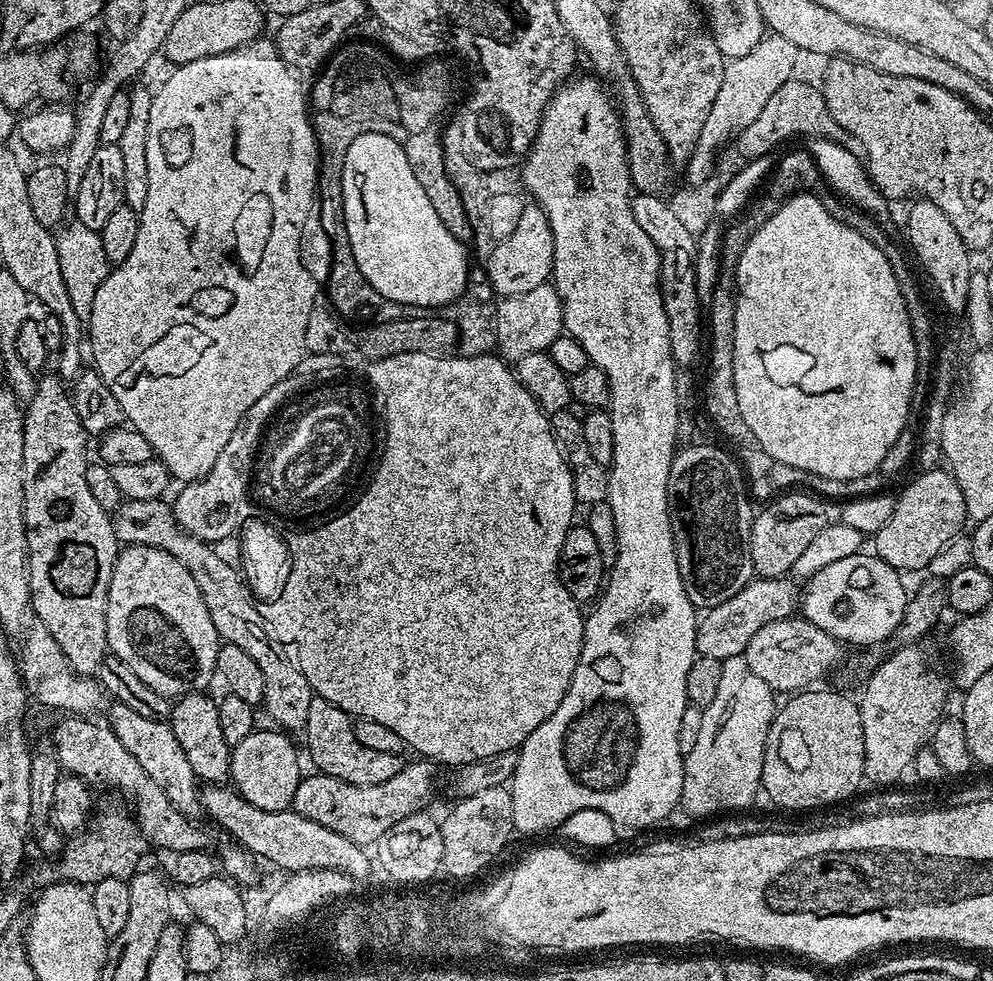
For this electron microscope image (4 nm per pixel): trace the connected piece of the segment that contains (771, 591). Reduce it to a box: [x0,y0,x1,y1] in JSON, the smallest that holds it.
[696,578,798,662]

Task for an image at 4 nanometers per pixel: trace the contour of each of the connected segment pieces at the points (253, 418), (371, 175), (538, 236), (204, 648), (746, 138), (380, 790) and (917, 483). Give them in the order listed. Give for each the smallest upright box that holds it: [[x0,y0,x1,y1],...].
[[172,374,302,542],[342,130,468,308],[486,202,554,297],[106,544,222,698],[736,78,848,160],[292,758,437,846],[874,467,968,574]]

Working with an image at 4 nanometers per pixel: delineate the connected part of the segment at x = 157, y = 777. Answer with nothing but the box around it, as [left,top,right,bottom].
[108,703,201,818]

